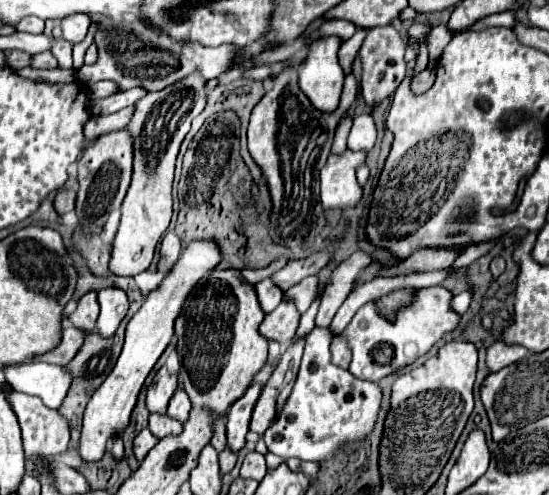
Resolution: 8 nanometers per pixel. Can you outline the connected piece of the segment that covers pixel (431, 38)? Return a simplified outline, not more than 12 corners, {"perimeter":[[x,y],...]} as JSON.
{"perimeter":[[435,25],[426,33],[428,67],[434,69],[442,49],[452,41],[448,25]]}

